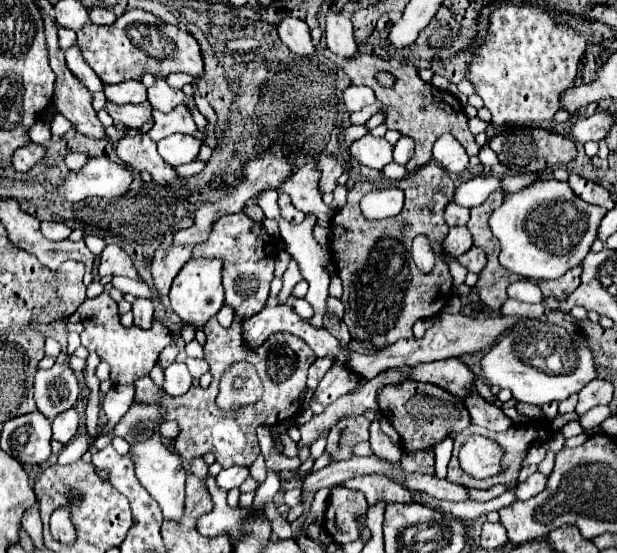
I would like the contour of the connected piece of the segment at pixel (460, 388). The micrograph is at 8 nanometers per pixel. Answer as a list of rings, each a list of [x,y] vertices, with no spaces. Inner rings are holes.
[[[456,358],[418,364],[410,372],[410,378],[442,386],[460,400],[466,400],[474,388],[474,374]]]

